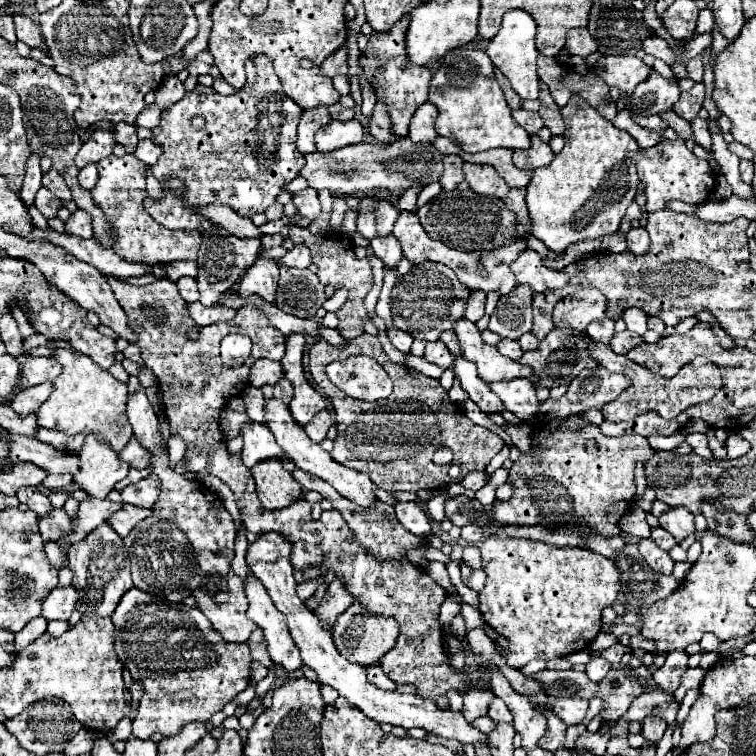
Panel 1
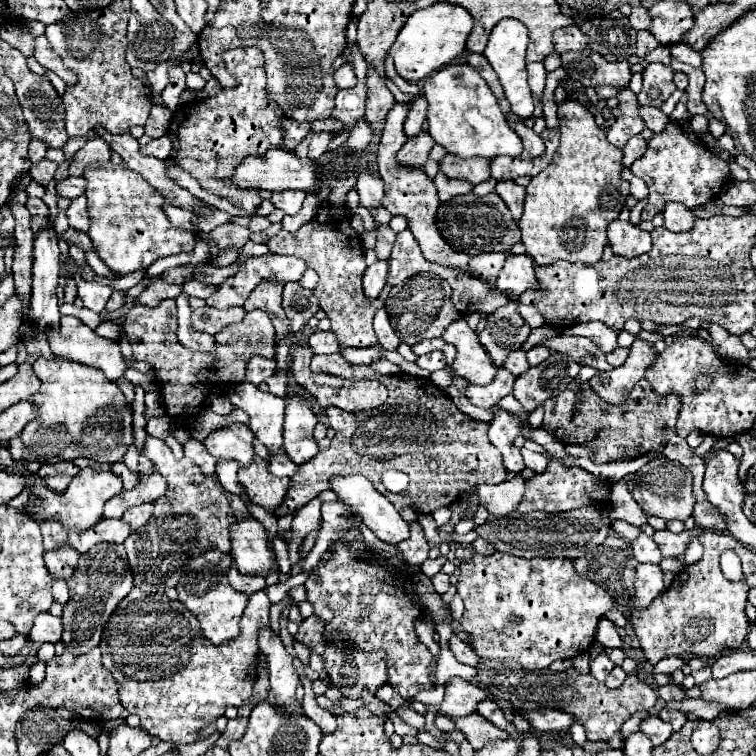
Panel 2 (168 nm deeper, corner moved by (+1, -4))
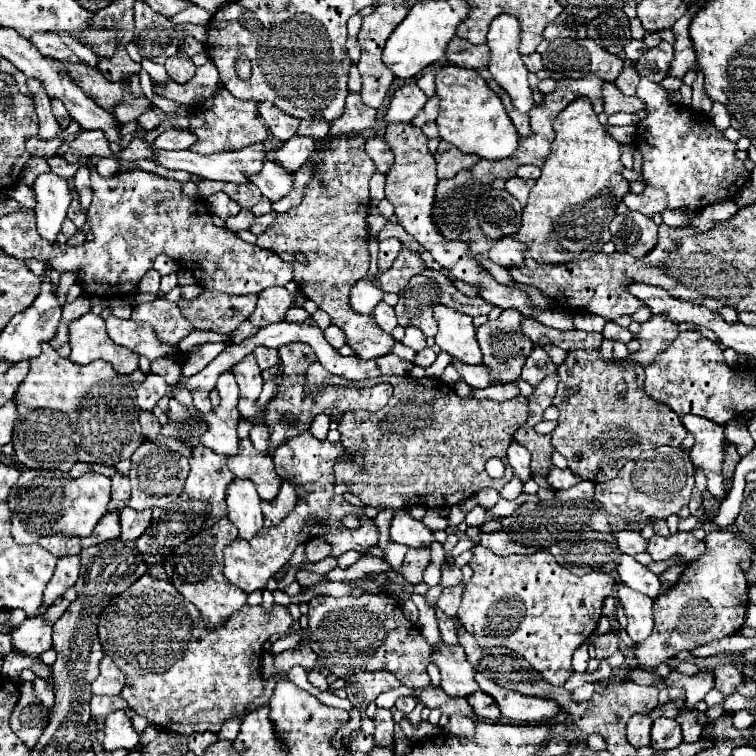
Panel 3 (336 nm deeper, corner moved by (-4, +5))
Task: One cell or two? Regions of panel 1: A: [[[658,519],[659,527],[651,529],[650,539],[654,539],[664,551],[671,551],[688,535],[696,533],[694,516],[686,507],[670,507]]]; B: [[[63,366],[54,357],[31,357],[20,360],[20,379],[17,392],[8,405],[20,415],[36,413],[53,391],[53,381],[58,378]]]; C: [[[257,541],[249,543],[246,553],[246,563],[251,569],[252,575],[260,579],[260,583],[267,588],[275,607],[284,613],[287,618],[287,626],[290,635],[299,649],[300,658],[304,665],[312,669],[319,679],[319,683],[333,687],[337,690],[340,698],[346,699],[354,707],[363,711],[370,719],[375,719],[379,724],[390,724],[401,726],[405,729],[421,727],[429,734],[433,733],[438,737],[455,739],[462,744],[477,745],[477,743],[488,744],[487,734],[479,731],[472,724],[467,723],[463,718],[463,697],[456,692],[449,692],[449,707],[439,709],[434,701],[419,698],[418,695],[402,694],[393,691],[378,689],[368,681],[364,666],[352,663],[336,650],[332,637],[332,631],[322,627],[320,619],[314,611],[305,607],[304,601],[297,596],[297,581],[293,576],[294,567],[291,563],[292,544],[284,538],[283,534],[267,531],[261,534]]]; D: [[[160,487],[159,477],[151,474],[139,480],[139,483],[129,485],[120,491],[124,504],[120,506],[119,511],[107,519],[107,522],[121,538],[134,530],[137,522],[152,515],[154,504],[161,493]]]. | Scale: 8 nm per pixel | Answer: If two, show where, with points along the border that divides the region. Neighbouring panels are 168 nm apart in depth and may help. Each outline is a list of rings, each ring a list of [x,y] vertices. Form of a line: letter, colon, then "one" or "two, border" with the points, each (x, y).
A: two, border (659, 526), (668, 530), (678, 543)
B: two, border (52, 382), (50, 380), (38, 382), (17, 391)
C: one
D: two, border (124, 504), (129, 503), (131, 505), (153, 508)

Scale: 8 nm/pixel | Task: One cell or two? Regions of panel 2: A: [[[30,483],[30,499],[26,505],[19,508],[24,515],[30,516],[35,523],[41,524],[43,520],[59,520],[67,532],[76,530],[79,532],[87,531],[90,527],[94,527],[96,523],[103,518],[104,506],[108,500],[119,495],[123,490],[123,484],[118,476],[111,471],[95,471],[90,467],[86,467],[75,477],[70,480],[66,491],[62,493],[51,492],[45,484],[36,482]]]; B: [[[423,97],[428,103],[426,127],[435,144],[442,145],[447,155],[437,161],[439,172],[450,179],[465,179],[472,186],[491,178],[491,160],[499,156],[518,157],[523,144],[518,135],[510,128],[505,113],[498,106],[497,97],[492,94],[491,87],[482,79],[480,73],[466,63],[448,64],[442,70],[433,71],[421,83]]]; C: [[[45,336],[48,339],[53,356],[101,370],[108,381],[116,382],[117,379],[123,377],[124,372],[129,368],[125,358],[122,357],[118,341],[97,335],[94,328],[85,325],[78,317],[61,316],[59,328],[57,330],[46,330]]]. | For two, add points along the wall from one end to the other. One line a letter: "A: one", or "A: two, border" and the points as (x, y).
A: one
B: two, border (447, 154), (451, 153), (463, 158), (478, 155), (490, 160)
C: one

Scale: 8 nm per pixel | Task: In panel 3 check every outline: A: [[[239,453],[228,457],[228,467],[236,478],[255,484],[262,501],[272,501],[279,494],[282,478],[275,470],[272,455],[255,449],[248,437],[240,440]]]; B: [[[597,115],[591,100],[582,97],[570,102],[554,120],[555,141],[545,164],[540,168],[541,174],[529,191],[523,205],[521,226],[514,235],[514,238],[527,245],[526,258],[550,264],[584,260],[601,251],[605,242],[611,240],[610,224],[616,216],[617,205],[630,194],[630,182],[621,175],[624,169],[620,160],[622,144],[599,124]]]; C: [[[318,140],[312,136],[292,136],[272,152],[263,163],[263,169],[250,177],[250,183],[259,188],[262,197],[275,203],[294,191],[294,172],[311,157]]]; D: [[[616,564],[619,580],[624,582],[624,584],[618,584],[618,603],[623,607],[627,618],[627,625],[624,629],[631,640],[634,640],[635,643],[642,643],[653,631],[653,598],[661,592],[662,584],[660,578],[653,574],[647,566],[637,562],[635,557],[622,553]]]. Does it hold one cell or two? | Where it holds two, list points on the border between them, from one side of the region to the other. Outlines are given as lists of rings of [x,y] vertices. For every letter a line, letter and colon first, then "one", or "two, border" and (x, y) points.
A: one
B: one
C: two, border (272, 156), (275, 161), (292, 174)
D: two, border (623, 584), (632, 590), (644, 592), (652, 598)

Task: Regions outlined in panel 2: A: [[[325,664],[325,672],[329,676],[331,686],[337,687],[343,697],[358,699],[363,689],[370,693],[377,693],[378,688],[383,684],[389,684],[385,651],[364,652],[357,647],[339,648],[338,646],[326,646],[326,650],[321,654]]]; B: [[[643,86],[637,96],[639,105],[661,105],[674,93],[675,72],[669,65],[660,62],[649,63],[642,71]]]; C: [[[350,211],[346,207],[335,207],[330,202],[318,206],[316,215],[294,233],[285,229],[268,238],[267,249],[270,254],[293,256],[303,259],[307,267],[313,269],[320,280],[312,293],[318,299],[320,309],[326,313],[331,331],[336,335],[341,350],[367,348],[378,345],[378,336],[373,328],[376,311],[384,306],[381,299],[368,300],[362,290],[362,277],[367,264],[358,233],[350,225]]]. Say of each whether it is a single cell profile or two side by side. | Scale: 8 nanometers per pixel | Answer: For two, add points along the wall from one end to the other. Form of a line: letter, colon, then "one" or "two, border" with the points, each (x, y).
A: one
B: one
C: one

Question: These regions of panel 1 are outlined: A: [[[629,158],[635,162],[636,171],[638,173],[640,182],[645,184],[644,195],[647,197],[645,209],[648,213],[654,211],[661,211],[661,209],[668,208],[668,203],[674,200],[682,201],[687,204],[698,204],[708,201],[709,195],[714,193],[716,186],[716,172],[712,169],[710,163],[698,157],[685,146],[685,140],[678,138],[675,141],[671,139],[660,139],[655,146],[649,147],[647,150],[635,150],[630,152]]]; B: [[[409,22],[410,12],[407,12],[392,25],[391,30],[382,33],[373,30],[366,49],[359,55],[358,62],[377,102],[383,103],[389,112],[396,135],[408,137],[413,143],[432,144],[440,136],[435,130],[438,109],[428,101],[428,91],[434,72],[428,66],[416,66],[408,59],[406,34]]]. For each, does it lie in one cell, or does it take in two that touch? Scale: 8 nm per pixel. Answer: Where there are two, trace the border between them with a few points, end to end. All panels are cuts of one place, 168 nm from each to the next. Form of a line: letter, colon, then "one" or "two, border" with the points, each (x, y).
A: one
B: two, border (427, 101), (423, 102), (410, 117), (407, 136)

